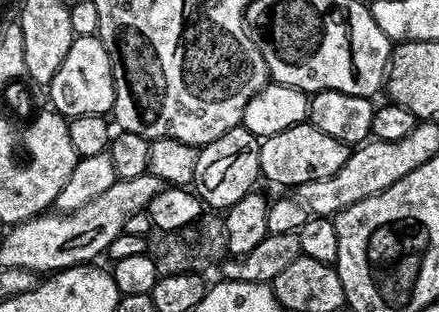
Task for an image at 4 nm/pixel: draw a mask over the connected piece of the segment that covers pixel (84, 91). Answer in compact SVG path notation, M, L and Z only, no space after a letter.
M96 35L91 37L74 36L67 51L67 59L59 63L59 71L50 79L47 86L49 101L54 110L68 119L79 115L108 114L113 108L115 87L111 79L111 59L103 51L103 43Z

